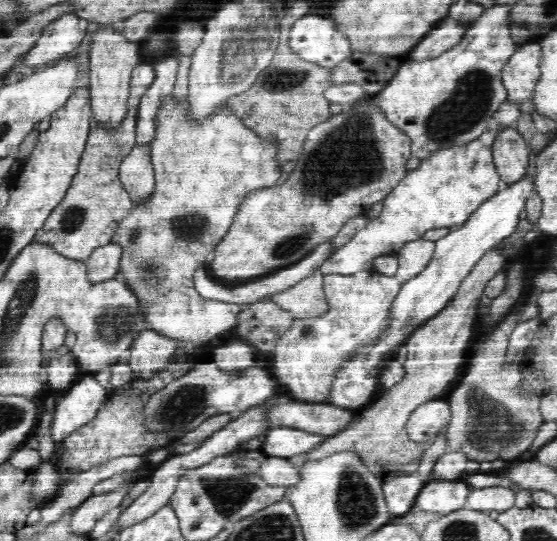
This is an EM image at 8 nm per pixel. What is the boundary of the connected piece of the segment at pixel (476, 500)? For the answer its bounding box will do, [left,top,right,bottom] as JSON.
[465,486,515,513]

